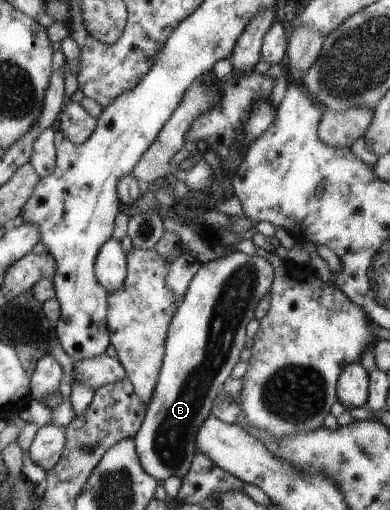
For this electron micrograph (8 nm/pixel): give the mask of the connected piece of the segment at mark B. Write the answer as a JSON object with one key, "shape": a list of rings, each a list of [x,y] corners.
{"shape":[[[235,250],[201,263],[201,268],[189,283],[187,293],[168,327],[161,372],[151,403],[147,406],[146,417],[135,438],[140,465],[157,481],[165,482],[172,476],[182,479],[189,473],[197,449],[197,433],[210,415],[217,393],[240,362],[240,353],[246,349],[247,324],[254,319],[255,308],[270,291],[273,281],[274,268],[269,261]]]}

